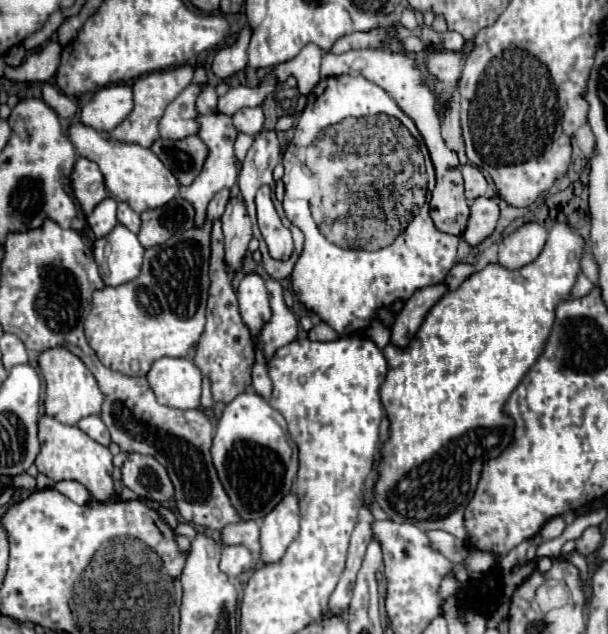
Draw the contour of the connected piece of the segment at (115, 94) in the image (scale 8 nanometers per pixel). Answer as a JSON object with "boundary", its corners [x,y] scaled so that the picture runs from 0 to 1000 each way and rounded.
{"boundary":[[[179,134],[156,147],[156,153],[133,172],[133,194],[183,210],[219,175],[215,134]]]}

